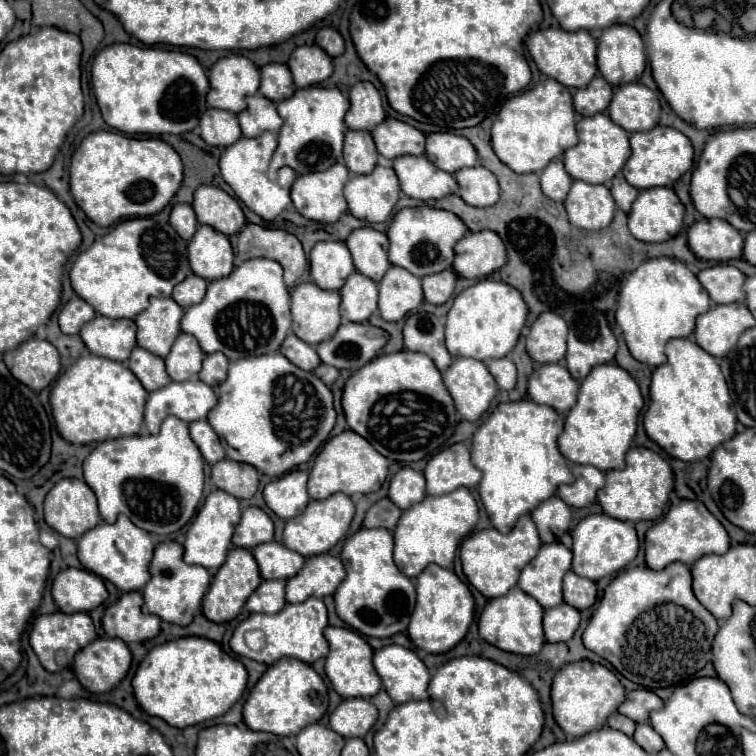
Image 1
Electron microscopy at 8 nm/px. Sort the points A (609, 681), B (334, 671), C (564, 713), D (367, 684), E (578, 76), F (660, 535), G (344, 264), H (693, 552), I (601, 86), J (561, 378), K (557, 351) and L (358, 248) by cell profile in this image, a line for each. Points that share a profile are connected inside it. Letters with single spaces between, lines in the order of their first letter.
A C
B D
E
F H
G
I
J
K
L

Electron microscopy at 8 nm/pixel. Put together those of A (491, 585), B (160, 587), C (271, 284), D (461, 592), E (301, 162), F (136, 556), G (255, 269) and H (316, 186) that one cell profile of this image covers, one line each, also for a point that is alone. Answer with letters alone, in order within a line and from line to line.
A
B
C G
D
E
F
H

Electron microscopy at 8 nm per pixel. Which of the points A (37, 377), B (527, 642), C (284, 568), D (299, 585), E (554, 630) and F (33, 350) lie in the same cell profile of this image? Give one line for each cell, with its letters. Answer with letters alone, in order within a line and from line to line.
A F
B
C
D
E

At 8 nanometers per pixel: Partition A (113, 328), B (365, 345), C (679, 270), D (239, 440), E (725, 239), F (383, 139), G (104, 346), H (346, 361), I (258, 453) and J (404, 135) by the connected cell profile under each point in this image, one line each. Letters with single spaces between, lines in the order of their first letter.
A G
B H
C
D I
E
F J

